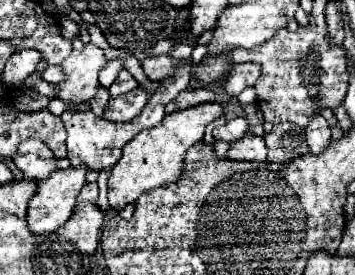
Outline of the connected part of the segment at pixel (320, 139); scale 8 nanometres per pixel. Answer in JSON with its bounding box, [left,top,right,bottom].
[305,115,331,153]

